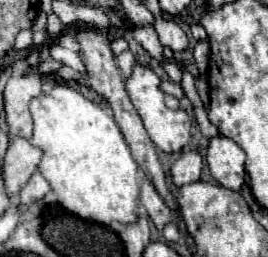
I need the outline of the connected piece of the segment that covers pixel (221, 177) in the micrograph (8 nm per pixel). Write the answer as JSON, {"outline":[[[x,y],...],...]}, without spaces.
{"outline":[[[214,137],[210,139],[208,147],[208,167],[212,177],[230,191],[240,191],[246,183],[244,171],[244,151],[228,137]]]}

